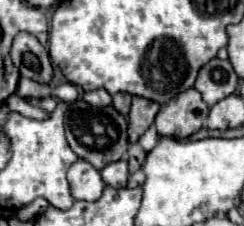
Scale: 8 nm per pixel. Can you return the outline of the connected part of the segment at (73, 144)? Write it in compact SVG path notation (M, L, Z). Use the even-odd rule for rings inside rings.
M76 100L70 104L66 112L66 140L78 158L92 162L96 170L102 170L108 162L118 162L126 156L128 150L128 122L122 114L118 114L112 106L92 108L84 100Z

